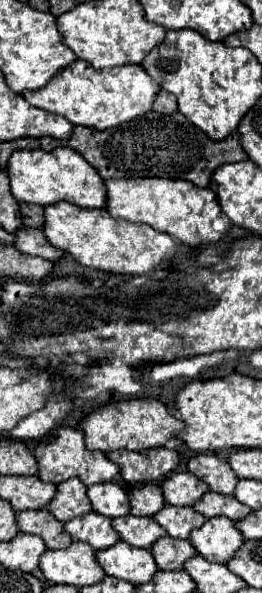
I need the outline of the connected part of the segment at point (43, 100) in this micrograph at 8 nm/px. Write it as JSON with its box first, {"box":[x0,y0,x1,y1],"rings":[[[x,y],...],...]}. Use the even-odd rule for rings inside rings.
{"box":[22,60,160,130],"rings":[[[76,60],[70,66],[62,68],[58,74],[54,74],[54,78],[42,90],[36,90],[34,94],[26,92],[22,96],[36,108],[60,114],[72,124],[82,124],[94,130],[106,130],[146,114],[158,90],[160,86],[142,70],[142,66],[126,64],[122,68],[94,70],[88,62]]]}

